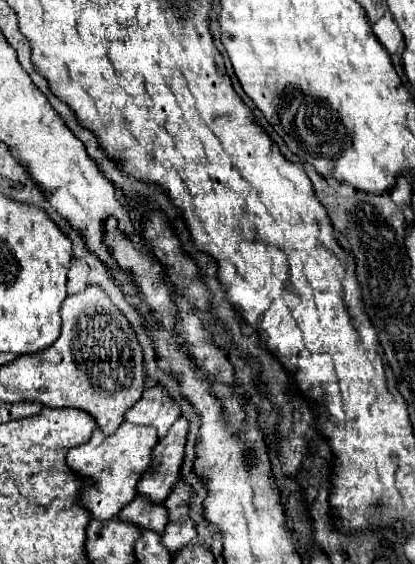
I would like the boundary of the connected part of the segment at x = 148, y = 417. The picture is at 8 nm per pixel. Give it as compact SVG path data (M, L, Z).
M154 386L142 394L138 404L126 412L128 424L144 424L158 430L158 438L166 436L168 428L180 418L180 408L170 400L162 386Z

